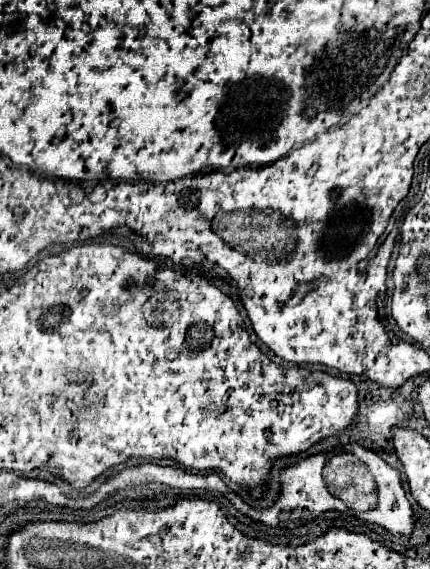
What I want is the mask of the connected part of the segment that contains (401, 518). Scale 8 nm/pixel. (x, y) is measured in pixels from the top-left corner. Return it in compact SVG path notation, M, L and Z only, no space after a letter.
M348 443L344 451L348 451L348 453L342 453L342 455L350 455L352 453L352 455L358 457L358 459L354 457L354 463L360 463L360 461L368 463L368 469L376 477L376 485L378 485L378 507L375 510L359 514L358 519L360 521L372 521L372 523L380 527L386 527L386 531L390 531L392 535L410 535L412 529L414 529L414 519L412 519L410 501L406 499L406 491L404 491L402 481L400 481L400 473L396 469L392 469L390 465L386 465L374 451L368 451L368 449L364 449L364 447L356 445L356 443L354 445Z

